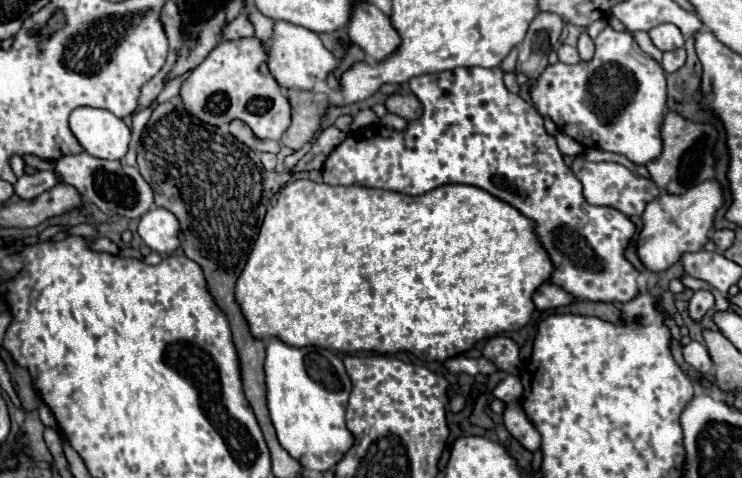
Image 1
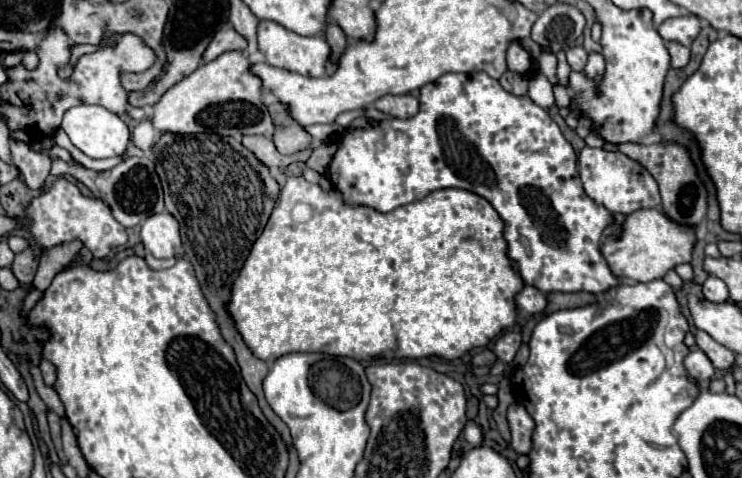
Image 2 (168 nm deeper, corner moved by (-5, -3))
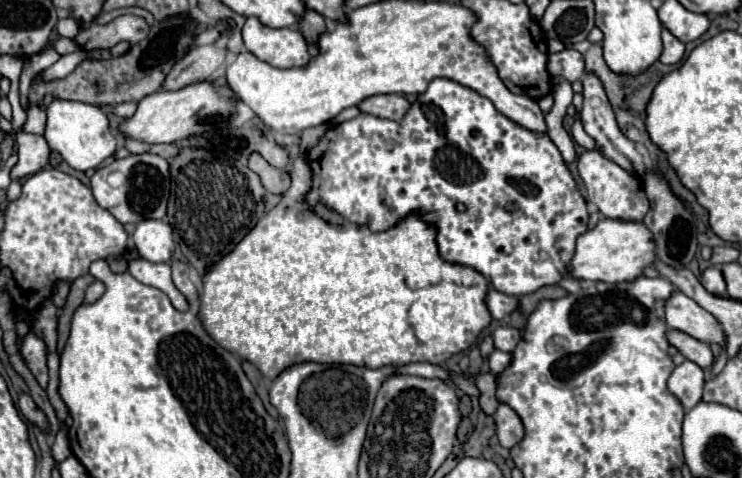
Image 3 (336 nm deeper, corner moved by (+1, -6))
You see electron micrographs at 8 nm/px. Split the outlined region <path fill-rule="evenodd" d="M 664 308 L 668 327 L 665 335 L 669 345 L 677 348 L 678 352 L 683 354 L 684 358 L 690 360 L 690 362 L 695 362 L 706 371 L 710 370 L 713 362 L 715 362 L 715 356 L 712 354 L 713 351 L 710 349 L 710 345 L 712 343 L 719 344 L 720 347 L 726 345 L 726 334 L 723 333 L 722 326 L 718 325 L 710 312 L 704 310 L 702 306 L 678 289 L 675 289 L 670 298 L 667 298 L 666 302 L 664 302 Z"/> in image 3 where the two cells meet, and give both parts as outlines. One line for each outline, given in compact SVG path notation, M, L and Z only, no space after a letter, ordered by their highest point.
M675 289L672 292L670 298L664 302L664 308L666 325L669 329L680 330L708 345L712 343L719 344L720 347L726 345L726 334L714 316L681 290Z
M668 328L665 331L665 335L669 345L677 348L678 352L683 354L684 358L690 360L690 362L695 362L706 371L713 366L715 356L712 354L713 351L710 349L710 345L706 342L696 340L696 338L689 336L689 334L676 329Z

